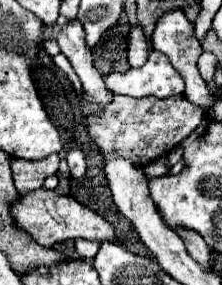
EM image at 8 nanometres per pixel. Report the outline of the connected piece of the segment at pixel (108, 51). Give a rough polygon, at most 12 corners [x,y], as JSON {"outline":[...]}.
{"outline":[[122,17],[92,49],[102,75],[124,73],[128,21]]}

